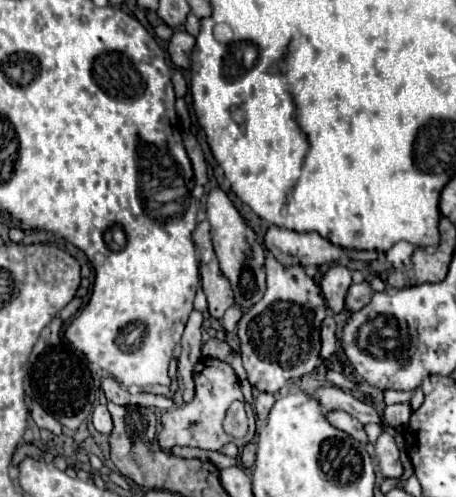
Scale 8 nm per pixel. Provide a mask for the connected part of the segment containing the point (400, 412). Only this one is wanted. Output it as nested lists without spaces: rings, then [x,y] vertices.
[[[405,403],[387,405],[385,411],[383,411],[383,419],[387,421],[387,425],[397,427],[399,431],[405,429],[405,425],[407,425],[407,421],[409,421],[409,415],[411,415],[411,407],[405,405]]]

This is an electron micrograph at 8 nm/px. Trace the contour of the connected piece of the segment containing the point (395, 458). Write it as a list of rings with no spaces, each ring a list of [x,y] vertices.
[[[383,431],[375,443],[375,451],[377,451],[377,459],[379,459],[379,469],[385,477],[397,479],[403,473],[401,461],[399,461],[399,449],[395,445],[395,439]]]

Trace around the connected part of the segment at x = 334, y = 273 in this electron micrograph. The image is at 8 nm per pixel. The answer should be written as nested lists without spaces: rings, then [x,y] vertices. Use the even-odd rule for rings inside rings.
[[[335,265],[321,277],[321,291],[333,313],[345,311],[345,297],[351,285],[351,271],[345,265]]]

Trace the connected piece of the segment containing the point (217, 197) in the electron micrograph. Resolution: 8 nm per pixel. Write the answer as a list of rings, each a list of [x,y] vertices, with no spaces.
[[[213,189],[207,197],[207,219],[211,223],[211,233],[213,233],[213,247],[219,257],[219,265],[223,275],[229,279],[233,295],[235,295],[235,305],[247,311],[253,307],[265,293],[265,267],[263,267],[263,243],[261,239],[245,225],[243,217],[239,211],[233,207],[231,199],[221,191]]]

